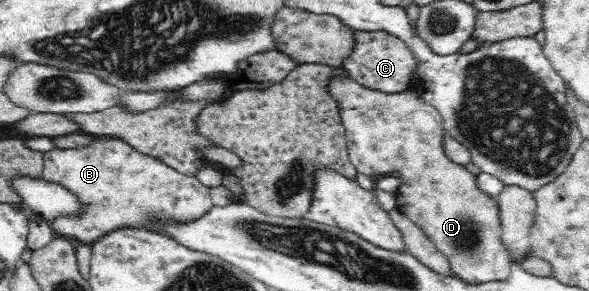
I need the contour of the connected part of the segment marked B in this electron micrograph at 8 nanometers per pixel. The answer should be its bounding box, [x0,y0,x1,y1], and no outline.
[41,137,214,244]

